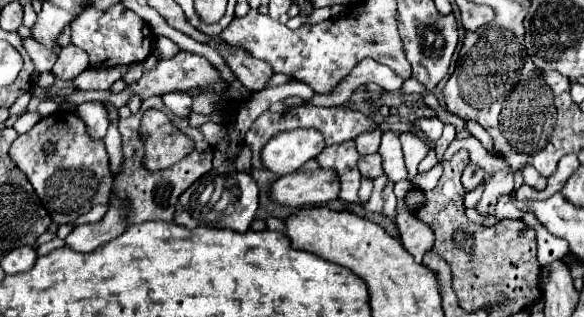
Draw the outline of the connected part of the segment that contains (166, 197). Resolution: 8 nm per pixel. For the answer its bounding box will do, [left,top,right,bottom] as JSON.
[114,96,214,224]

